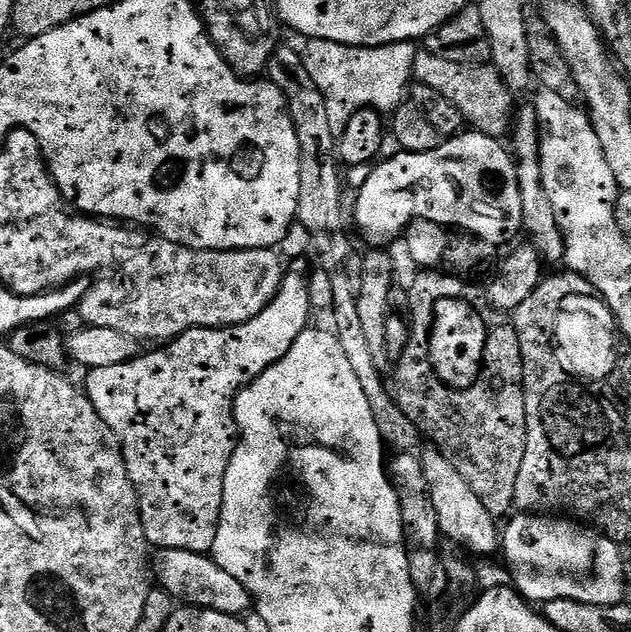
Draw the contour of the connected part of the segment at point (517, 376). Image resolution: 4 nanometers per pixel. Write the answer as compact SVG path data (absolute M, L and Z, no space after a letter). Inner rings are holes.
M428 268L412 282L412 291L408 294L408 306L412 309L412 316L410 315L411 330L409 332L409 344L406 345L406 350L402 353L399 361L395 363L396 368L396 386L394 382L394 397L396 402L402 408L402 412L406 415L413 424L416 425L417 430L425 439L428 438L433 447L440 451L442 456L446 456L446 460L450 460L450 464L458 469L462 478L470 484L470 488L474 490L474 494L482 500L482 504L486 505L488 511L492 512L495 517L505 517L513 509L514 487L515 481L518 480L519 469L522 466L522 456L526 452L526 436L528 429L526 428L526 400L524 399L524 361L522 360L522 352L520 351L520 341L518 340L518 332L516 325L512 323L511 317L505 311L494 308L494 304L490 301L487 293L483 289L480 290L476 286L471 286L471 281L465 280L463 277L457 276L452 272L443 272L436 268ZM442 302L456 302L462 304L470 310L472 316L468 316L472 320L474 326L468 324L468 334L454 336L454 340L448 342L464 342L464 344L434 344L434 342L444 342L444 340L434 340L434 330L436 330L436 316L438 316L438 306Z

